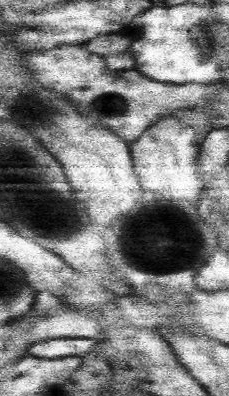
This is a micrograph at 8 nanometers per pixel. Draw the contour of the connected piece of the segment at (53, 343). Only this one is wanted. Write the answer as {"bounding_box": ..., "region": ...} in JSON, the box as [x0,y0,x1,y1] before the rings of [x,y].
{"bounding_box":[29,338,95,358],"region":[[[53,338],[45,342],[35,342],[29,348],[29,354],[41,358],[61,358],[61,356],[86,354],[95,344],[93,338]]]}

